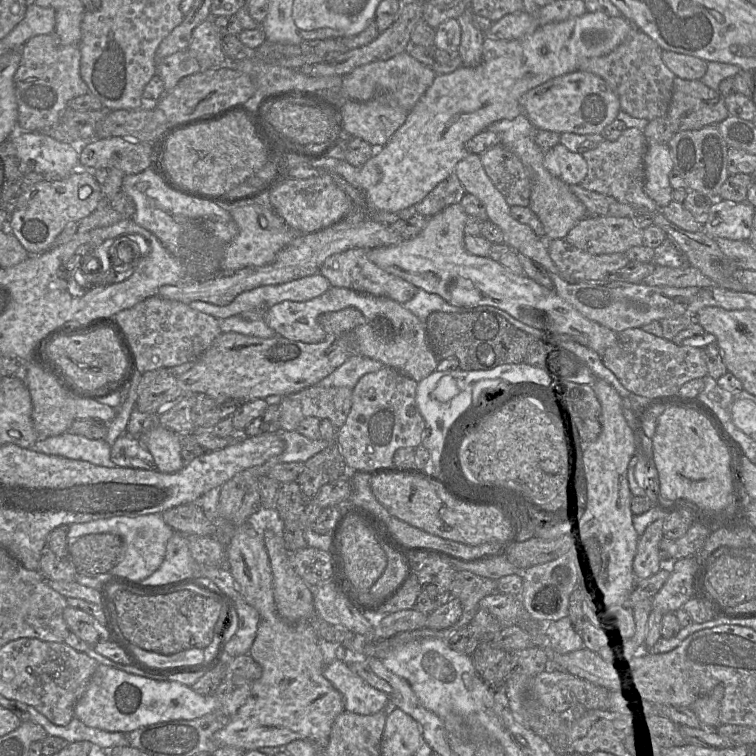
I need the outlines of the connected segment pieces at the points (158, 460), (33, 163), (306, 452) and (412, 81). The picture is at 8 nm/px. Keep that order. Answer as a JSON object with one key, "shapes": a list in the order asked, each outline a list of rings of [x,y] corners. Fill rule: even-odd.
{"shapes":[[[[158,425],[142,434],[139,439],[153,456],[158,471],[174,473],[184,467],[182,437],[179,434]]],[[[16,125],[9,140],[14,145],[20,172],[35,172],[45,179],[63,179],[78,168],[80,149],[40,132],[28,132]]],[[[279,429],[275,434],[281,435],[285,441],[285,450],[278,456],[280,462],[306,462],[328,446],[328,442],[322,438],[309,439],[297,431]]],[[[407,51],[386,61],[371,62],[355,68],[343,76],[341,93],[347,99],[366,102],[370,100],[377,87],[383,87],[396,100],[399,106],[410,112],[420,97],[432,85],[435,72],[414,59]]]]}

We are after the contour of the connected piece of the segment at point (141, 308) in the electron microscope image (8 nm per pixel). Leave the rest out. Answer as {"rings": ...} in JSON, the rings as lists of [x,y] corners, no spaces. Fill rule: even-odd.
{"rings":[[[159,296],[149,297],[118,312],[115,317],[128,338],[141,373],[195,362],[222,333],[220,320],[214,316],[193,309],[189,304]]]}

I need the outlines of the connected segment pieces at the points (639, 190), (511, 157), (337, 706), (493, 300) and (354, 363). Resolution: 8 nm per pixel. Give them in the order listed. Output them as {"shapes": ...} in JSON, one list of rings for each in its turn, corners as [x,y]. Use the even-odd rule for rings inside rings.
{"shapes":[[[[627,128],[615,141],[602,141],[596,148],[582,154],[588,164],[588,174],[580,186],[589,191],[611,196],[622,204],[645,208],[652,213],[661,211],[656,202],[644,191],[644,157],[648,145],[644,132],[638,128]]],[[[502,145],[480,155],[485,173],[509,206],[529,207],[531,176],[521,160]]],[[[279,616],[262,618],[249,654],[261,666],[262,675],[253,682],[250,695],[235,716],[213,734],[213,744],[216,747],[230,746],[250,751],[286,746],[294,740],[302,740],[313,744],[318,753],[323,752],[329,743],[334,720],[344,711],[344,702],[340,692],[323,674],[325,664],[315,631],[315,619],[312,622],[290,624]]],[[[460,203],[447,206],[436,215],[428,217],[425,228],[416,237],[404,239],[396,245],[373,248],[368,251],[368,258],[384,271],[398,276],[428,293],[439,295],[451,305],[497,307],[529,326],[576,339],[576,341],[597,351],[602,357],[603,352],[615,343],[618,333],[585,317],[561,298],[554,289],[545,288],[526,275],[517,276],[489,257],[470,254],[463,243],[467,216]]],[[[351,354],[342,365],[322,379],[317,385],[353,389],[363,375],[376,372],[384,366],[378,360],[360,354]]]]}

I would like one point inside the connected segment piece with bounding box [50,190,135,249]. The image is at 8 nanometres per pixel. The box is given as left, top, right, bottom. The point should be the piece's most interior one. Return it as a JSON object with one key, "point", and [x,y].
{"point":[121,207]}

